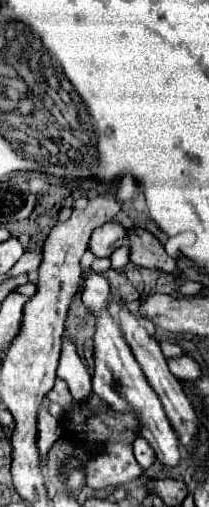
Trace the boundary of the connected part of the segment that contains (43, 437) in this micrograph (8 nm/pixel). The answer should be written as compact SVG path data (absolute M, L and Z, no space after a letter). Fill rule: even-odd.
M40 408L38 412L38 452L40 452L42 462L46 462L48 450L60 436L62 436L62 430L60 430L58 420L50 412L46 412L46 408Z

